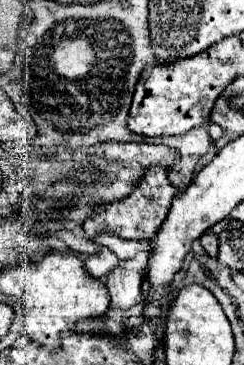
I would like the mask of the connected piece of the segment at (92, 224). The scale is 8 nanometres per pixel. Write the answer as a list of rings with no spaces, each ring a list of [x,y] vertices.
[[[149,168],[149,172],[139,180],[137,188],[133,190],[133,194],[121,202],[113,202],[113,204],[105,204],[103,210],[93,212],[85,222],[83,222],[83,232],[87,240],[93,240],[101,234],[111,234],[123,240],[137,240],[137,242],[149,242],[159,226],[163,224],[163,220],[169,214],[171,208],[171,200],[175,198],[175,188],[171,186],[171,182],[167,180],[167,170],[165,168]]]

